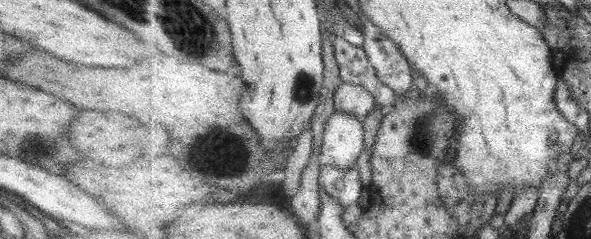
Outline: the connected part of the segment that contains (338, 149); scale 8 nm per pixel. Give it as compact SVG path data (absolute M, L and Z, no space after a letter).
M337 109L328 121L322 153L328 155L333 160L333 165L339 169L353 169L359 155L363 153L363 147L366 145L365 140L363 118L357 117L354 113L345 113Z

